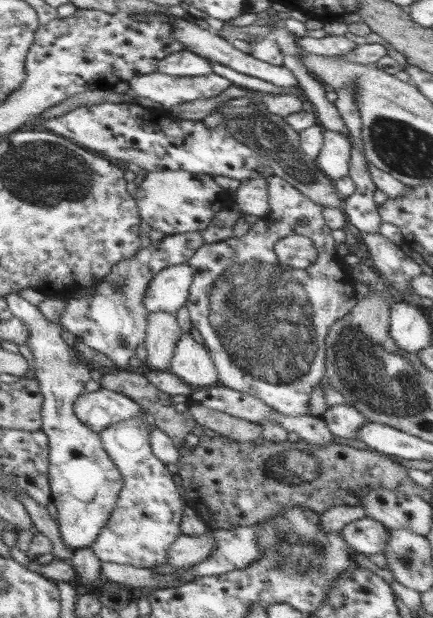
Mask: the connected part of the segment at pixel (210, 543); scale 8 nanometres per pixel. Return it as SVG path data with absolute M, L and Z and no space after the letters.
M210 528L203 535L183 535L171 548L169 564L177 568L193 568L211 558L217 548L219 544Z

